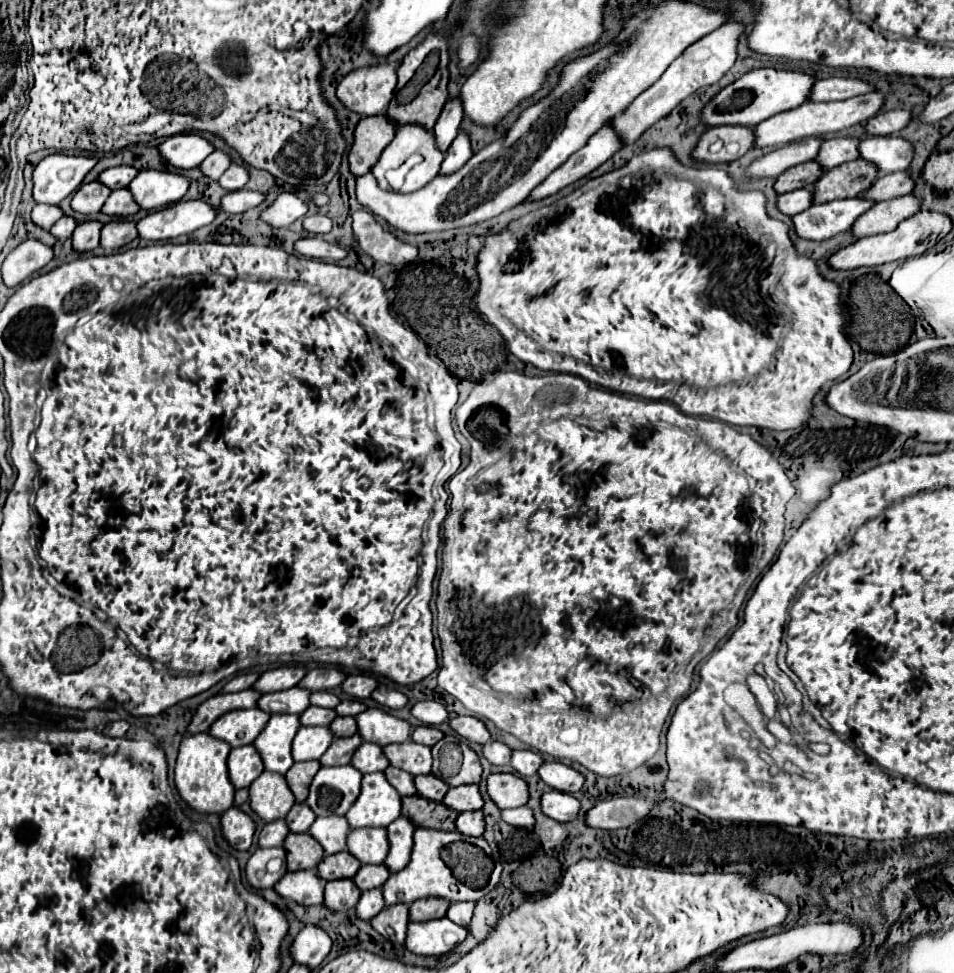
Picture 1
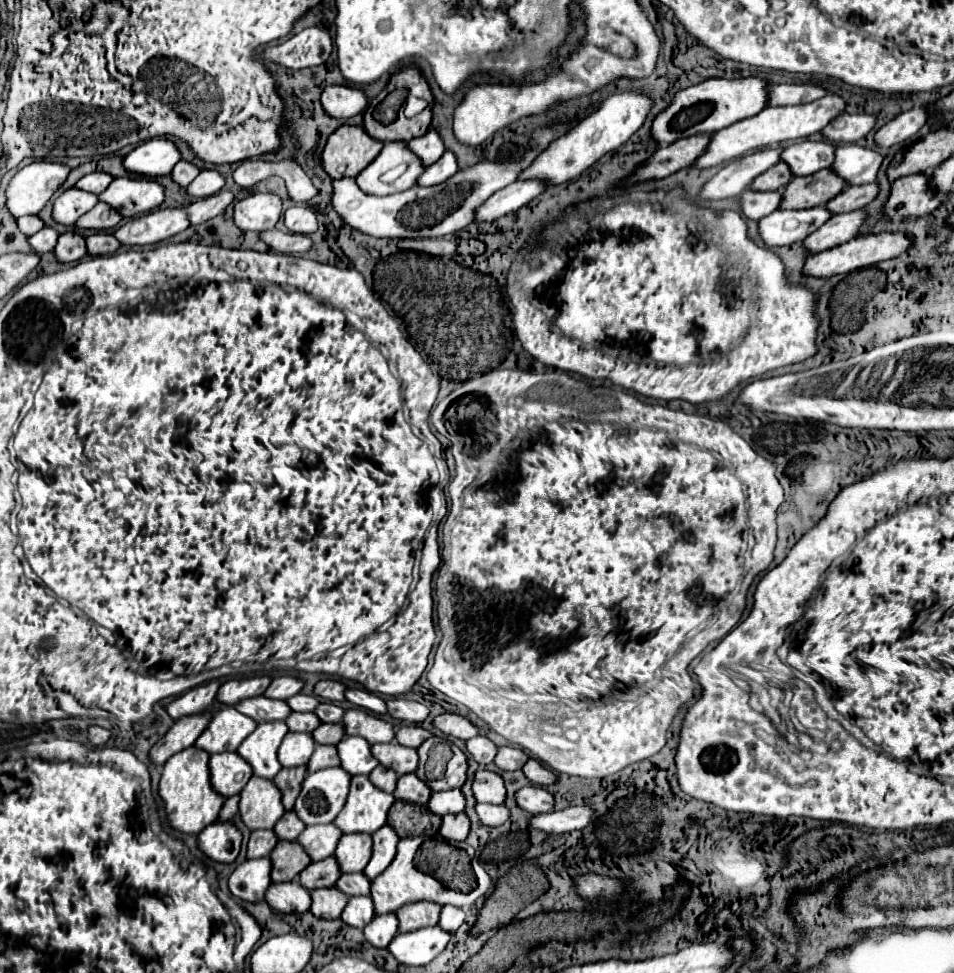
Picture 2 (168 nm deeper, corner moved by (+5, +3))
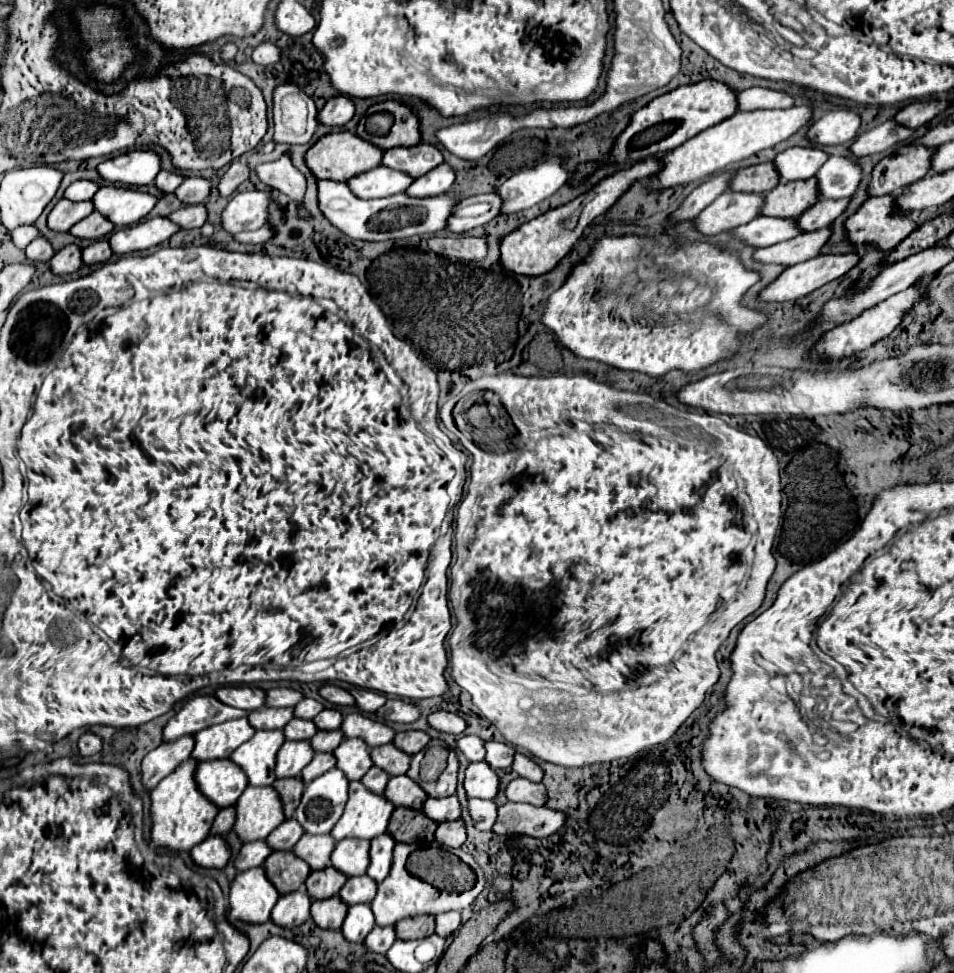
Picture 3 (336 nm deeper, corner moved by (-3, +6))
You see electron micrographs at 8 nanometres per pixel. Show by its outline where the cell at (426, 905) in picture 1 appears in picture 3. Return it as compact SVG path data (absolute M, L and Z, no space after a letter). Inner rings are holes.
M432 915L404 919L402 923L396 923L396 937L402 941L424 939L424 937L430 937L432 933L434 933L434 917Z

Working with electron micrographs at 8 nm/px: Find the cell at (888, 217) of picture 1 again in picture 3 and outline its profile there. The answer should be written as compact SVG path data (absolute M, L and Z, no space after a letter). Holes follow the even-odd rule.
M818 229L814 233L802 233L794 239L764 247L764 249L756 249L754 251L754 261L760 263L776 263L776 265L796 265L802 263L806 259L812 259L820 253L820 249L824 247L824 243L830 237L830 229Z

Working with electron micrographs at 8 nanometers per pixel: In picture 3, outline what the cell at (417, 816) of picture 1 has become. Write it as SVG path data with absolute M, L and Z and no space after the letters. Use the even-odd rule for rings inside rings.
M396 807L386 833L398 843L432 843L434 841L436 823L428 819L422 811L414 811L408 807Z

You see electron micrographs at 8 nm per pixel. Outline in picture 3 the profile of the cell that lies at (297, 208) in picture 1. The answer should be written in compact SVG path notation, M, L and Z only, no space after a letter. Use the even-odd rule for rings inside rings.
M264 191L236 193L234 199L222 211L222 227L228 233L254 231L266 225L270 195Z

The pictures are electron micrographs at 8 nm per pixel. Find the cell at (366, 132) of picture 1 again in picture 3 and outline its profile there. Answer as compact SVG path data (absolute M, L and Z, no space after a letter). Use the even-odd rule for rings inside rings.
M334 131L318 139L306 153L304 161L306 167L314 173L316 179L330 179L330 181L348 181L354 175L360 175L364 171L370 171L380 165L382 151L374 147L372 143L366 143L364 139L358 139L358 135L350 131Z

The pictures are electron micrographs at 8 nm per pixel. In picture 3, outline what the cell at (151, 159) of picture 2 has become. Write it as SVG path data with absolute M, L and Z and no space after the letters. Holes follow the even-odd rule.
M128 151L124 155L102 161L96 171L106 183L142 187L150 185L154 181L154 175L158 175L160 157L152 151Z

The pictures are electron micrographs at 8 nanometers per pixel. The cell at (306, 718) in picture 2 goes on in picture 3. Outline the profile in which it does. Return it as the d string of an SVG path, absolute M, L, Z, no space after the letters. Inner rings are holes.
M292 719L286 723L284 727L284 737L286 741L304 741L304 739L310 739L314 737L318 729L314 727L312 721L306 721L306 719Z

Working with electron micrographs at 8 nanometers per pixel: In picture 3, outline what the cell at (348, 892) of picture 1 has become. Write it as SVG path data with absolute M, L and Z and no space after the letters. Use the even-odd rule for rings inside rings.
M338 897L322 899L312 903L312 919L322 929L340 929L346 917L346 905Z

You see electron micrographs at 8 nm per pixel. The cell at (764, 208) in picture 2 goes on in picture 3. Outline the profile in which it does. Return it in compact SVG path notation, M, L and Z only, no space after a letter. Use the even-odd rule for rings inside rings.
M726 191L714 199L698 217L694 217L694 227L702 235L712 237L750 223L750 219L758 217L758 207L762 207L762 195Z

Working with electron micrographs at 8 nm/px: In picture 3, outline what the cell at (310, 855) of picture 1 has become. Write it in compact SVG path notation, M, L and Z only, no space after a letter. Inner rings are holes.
M274 851L262 867L266 871L268 881L276 887L280 895L300 889L306 877L310 875L310 867L292 851Z

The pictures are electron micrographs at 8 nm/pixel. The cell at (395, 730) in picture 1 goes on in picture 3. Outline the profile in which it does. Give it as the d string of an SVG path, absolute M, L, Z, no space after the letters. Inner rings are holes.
M350 713L344 717L342 727L340 727L342 735L346 739L358 737L362 741L366 741L368 747L378 747L378 745L386 745L394 739L394 729L390 729L388 725L374 721L362 713Z

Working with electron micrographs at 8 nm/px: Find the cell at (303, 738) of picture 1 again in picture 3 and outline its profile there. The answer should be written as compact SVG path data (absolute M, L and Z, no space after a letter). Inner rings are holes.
M286 741L276 755L276 779L298 777L300 771L312 761L312 757L314 751L310 747L310 741Z

